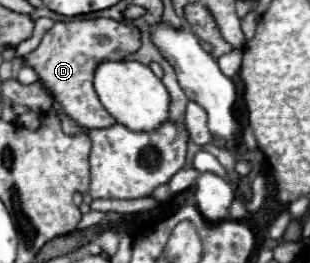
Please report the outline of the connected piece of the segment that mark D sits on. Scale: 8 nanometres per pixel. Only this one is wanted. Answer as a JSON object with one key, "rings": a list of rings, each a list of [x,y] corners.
{"rings":[[[83,18],[69,22],[55,22],[55,26],[43,36],[37,50],[33,50],[25,64],[33,66],[39,80],[63,106],[65,114],[71,116],[83,128],[109,128],[115,118],[103,108],[93,90],[93,70],[103,60],[123,60],[141,46],[139,30],[125,26],[111,18]]]}

